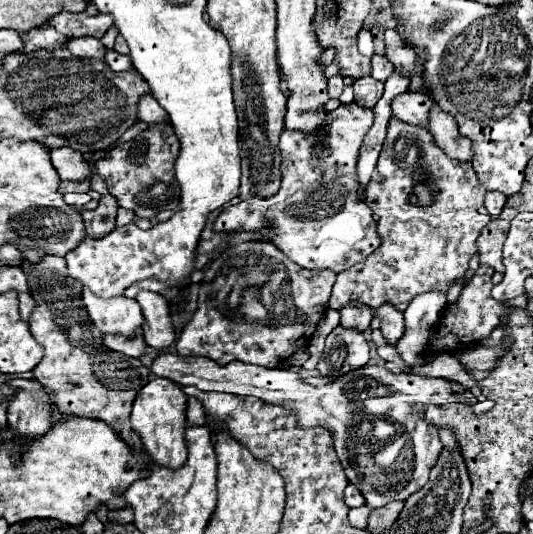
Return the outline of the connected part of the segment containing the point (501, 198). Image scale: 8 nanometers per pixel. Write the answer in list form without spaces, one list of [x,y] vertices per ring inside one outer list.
[[[488,192],[486,194],[486,200],[484,200],[484,206],[486,210],[492,214],[492,216],[498,216],[502,212],[506,204],[506,196],[504,194],[498,194],[498,192]]]

